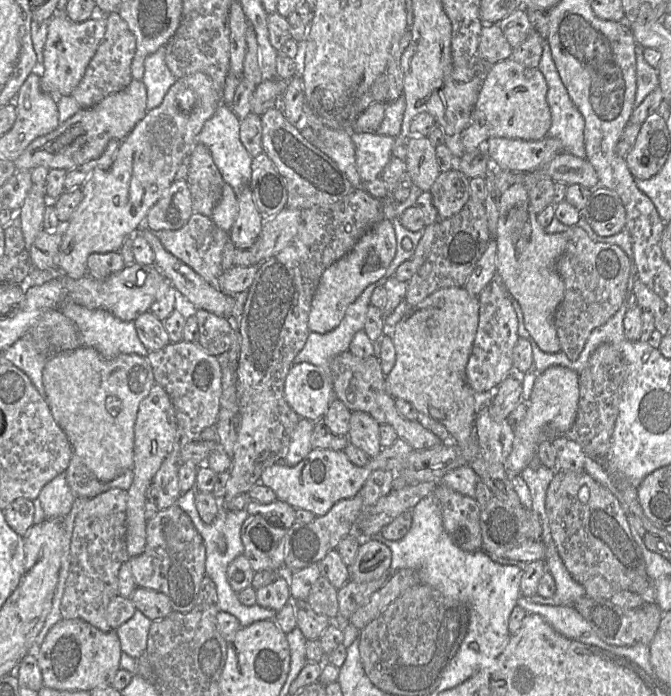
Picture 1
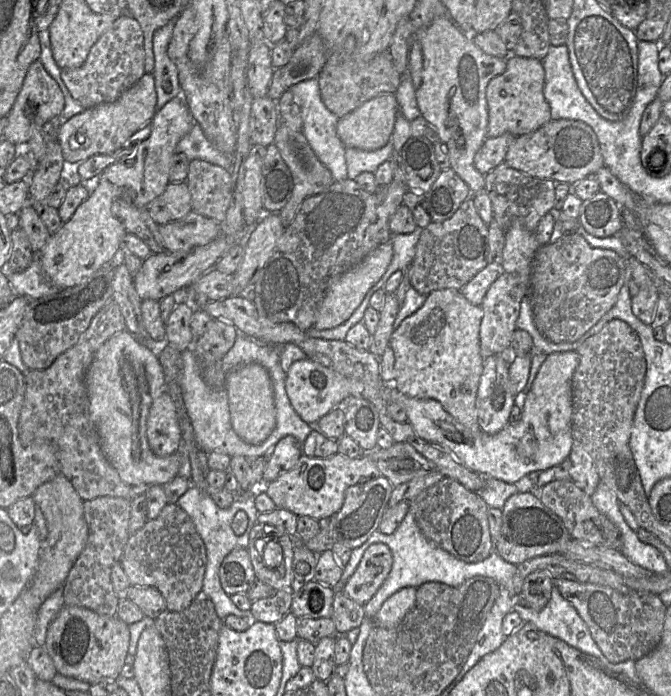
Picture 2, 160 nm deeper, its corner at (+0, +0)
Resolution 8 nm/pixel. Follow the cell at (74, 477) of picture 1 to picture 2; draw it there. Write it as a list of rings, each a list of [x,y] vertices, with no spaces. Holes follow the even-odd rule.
[[[109,301],[92,319],[79,340],[45,370],[29,370],[25,376],[25,395],[18,421],[18,434],[23,446],[36,440],[55,445],[62,473],[83,501],[102,496],[133,498],[132,486],[123,482],[117,470],[103,454],[98,432],[89,416],[86,372],[97,350],[111,337],[126,329],[116,302]]]

